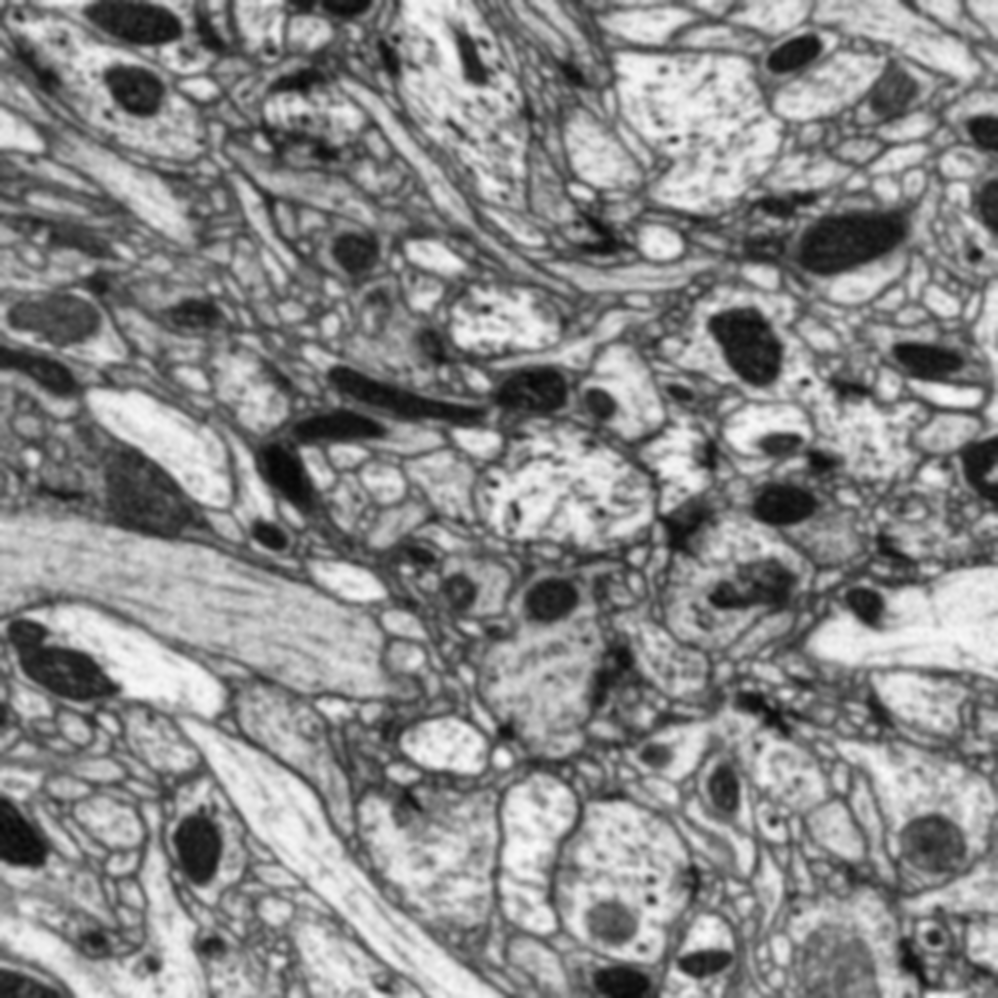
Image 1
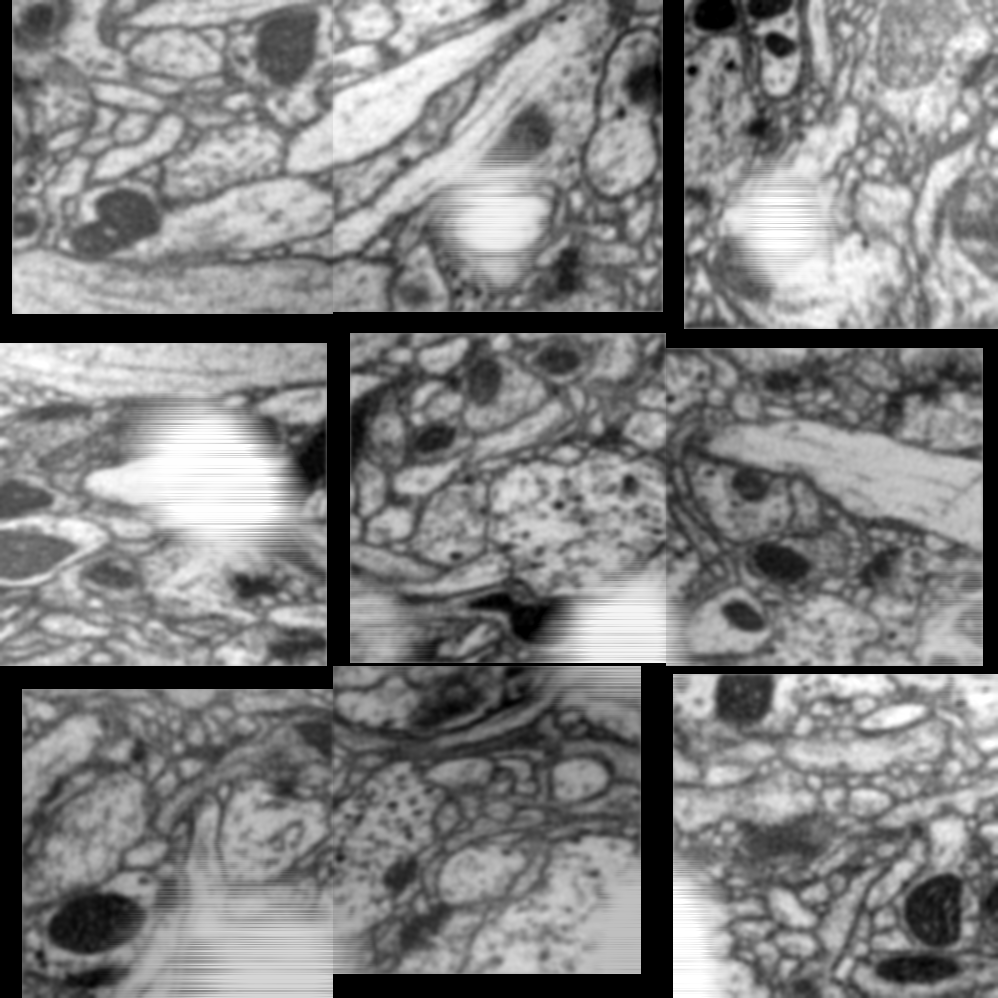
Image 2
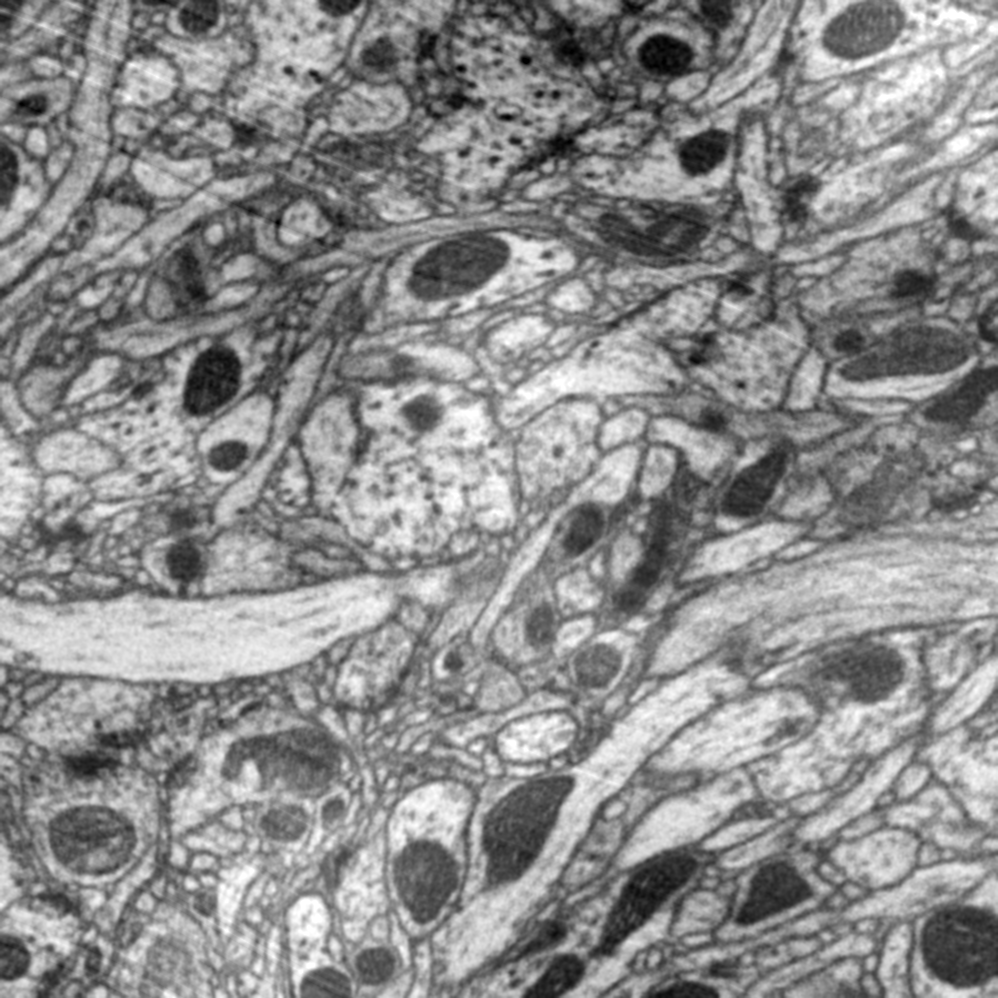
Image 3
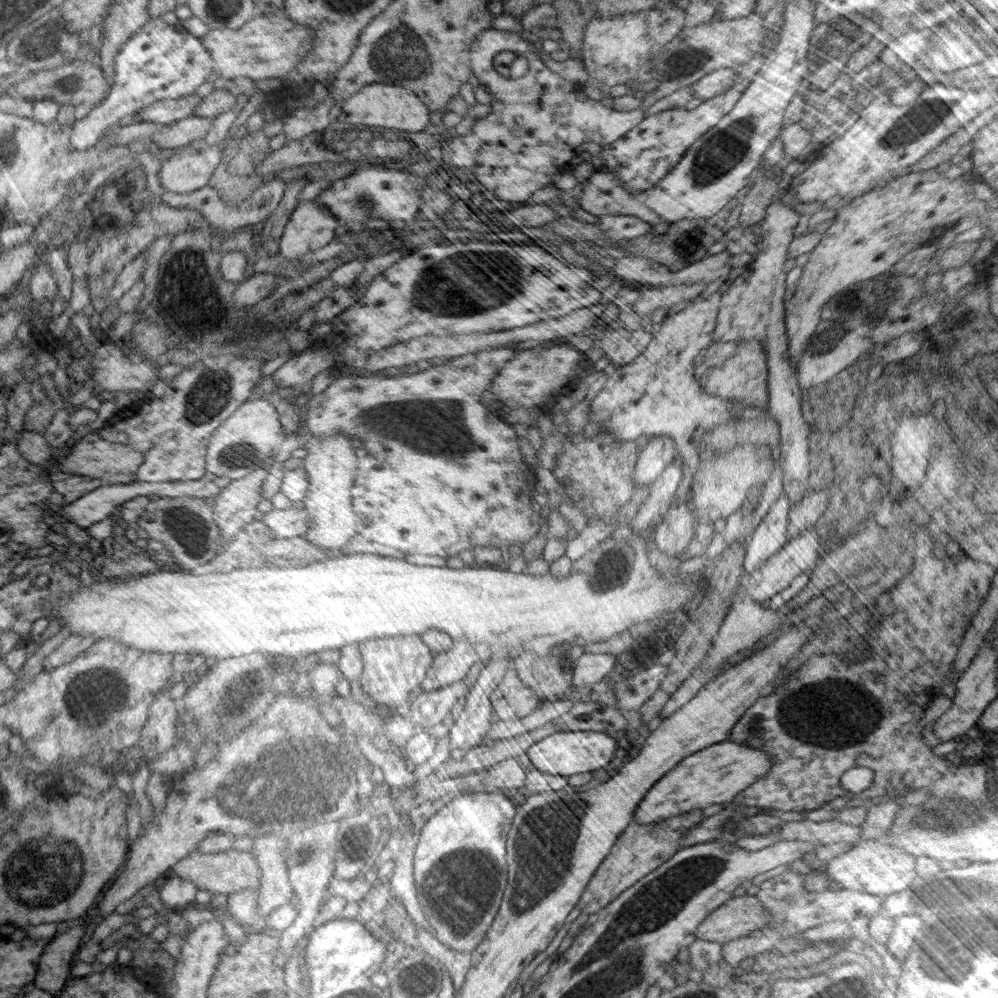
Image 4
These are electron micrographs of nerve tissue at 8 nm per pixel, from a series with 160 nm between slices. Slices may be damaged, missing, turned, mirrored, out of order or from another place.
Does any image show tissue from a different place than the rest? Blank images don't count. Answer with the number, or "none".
none

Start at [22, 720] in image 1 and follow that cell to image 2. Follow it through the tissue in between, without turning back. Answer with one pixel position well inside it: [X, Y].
[71, 175]

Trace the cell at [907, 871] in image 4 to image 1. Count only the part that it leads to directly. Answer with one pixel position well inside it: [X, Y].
[113, 825]

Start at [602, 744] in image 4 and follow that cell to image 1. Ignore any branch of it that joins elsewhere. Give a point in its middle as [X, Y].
[444, 745]

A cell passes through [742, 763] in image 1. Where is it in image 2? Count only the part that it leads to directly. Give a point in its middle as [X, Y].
[806, 311]

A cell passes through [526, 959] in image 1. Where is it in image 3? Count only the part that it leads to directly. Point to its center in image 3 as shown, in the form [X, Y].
[395, 993]

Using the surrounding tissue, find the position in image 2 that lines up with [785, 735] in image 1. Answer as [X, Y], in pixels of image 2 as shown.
[817, 356]

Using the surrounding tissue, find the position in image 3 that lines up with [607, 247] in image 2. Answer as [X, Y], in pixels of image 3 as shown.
[437, 736]

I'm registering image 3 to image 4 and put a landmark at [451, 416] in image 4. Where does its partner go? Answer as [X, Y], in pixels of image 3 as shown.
[438, 400]

